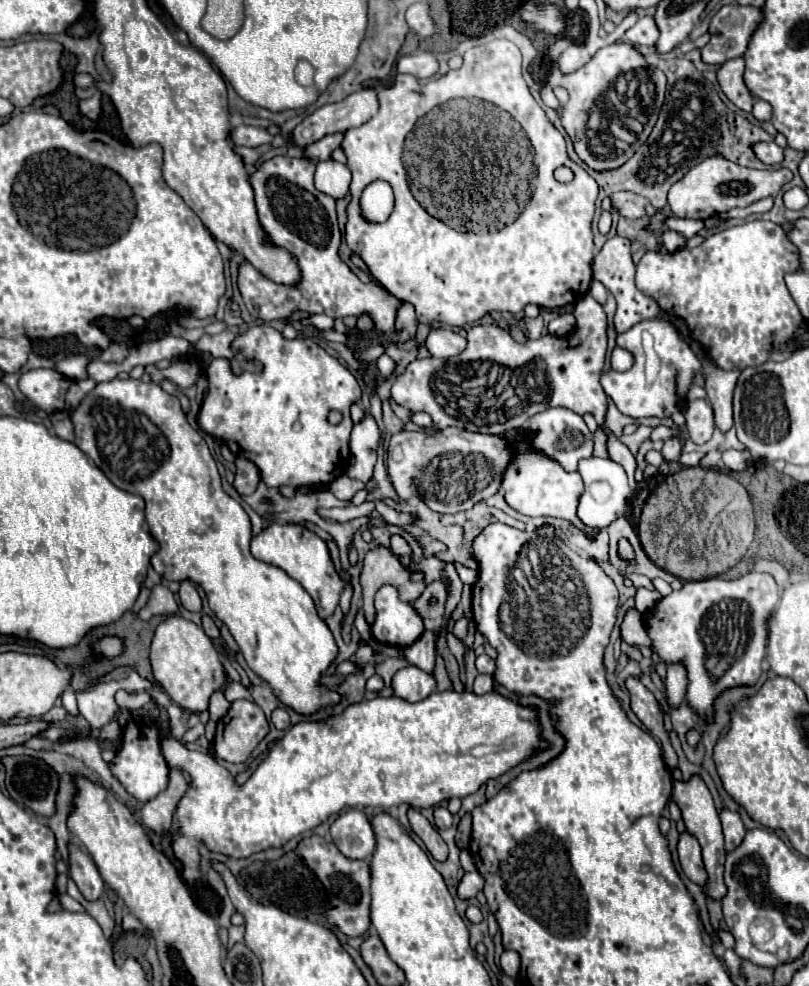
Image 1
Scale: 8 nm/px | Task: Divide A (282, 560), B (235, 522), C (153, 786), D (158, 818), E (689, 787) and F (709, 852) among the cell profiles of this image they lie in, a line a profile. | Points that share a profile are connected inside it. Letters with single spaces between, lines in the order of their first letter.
A
B
C
D
E F

